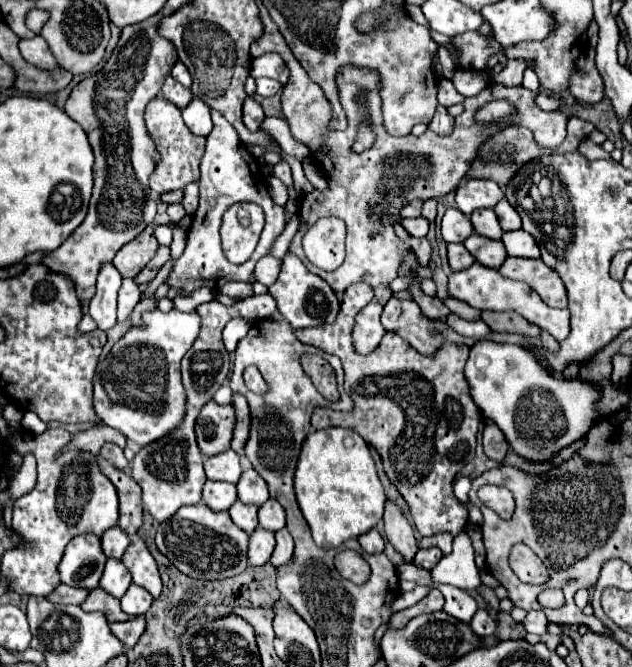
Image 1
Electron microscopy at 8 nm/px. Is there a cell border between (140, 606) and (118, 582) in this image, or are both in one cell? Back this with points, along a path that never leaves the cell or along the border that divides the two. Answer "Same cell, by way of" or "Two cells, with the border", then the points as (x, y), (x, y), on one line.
Two cells, with the border (120, 600), (121, 597), (123, 597), (123, 595), (127, 592), (127, 589), (132, 584)

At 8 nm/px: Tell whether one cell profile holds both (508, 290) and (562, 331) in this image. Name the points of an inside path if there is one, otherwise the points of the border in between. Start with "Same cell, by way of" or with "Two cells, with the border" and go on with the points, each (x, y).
Same cell, by way of (538, 309)

